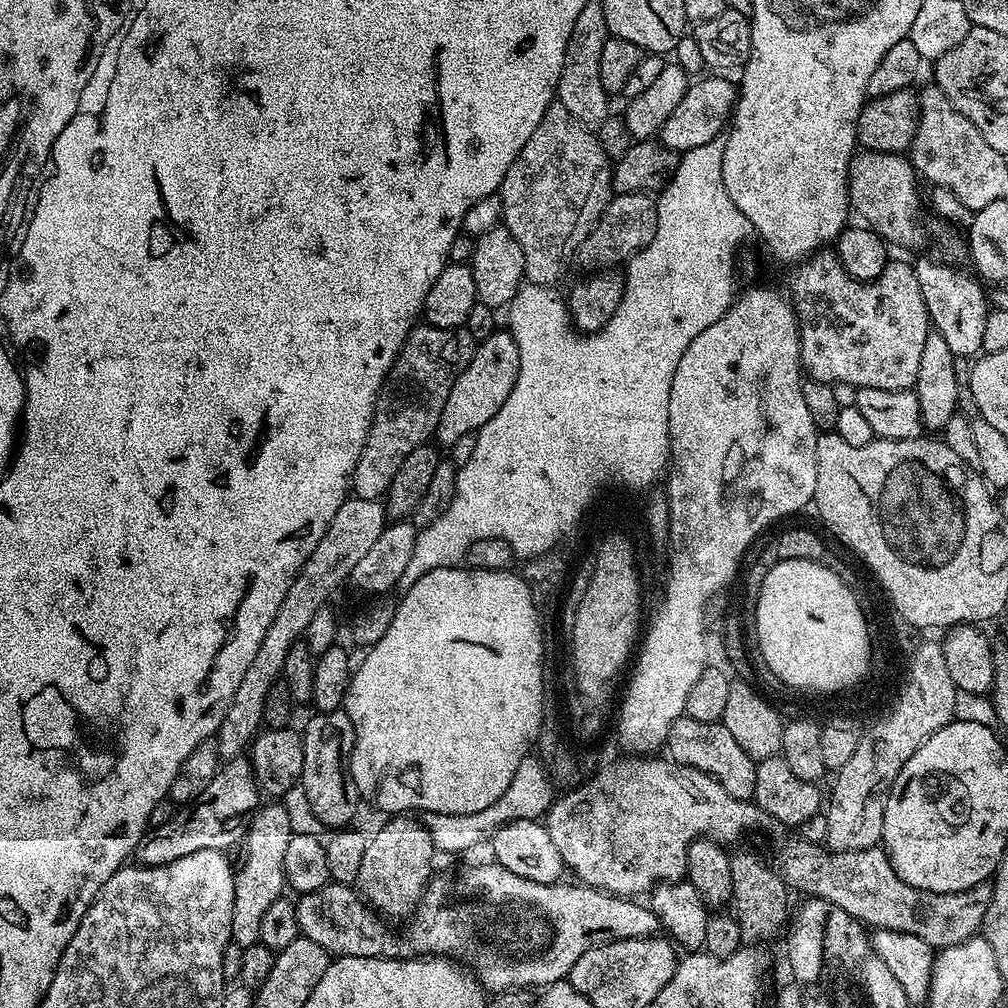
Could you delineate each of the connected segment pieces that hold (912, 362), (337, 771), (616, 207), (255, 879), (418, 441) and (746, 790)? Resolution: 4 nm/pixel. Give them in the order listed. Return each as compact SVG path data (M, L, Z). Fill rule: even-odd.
M821 250L815 256L803 261L795 269L792 276L792 292L790 299L792 309L796 312L796 321L800 327L800 362L803 371L813 380L822 380L825 384L852 384L858 388L873 388L874 390L912 390L915 389L918 378L918 365L922 359L922 345L926 343L926 334L930 331L928 311L922 302L922 290L918 287L915 267L904 260L893 259L882 270L882 274L873 280L855 280L842 270L840 259L836 257L835 251Z
M343 710L334 712L316 712L302 728L304 753L302 754L302 774L299 787L304 789L306 802L314 810L314 818L328 830L344 830L362 807L360 792L354 786L354 774L350 774L349 753L356 741L354 722L350 722L348 713Z
M622 192L613 195L598 222L576 251L574 260L584 270L612 270L615 264L623 265L641 252L656 233L656 200L646 192Z
M268 802L253 815L247 825L242 841L244 861L235 865L236 881L234 882L234 914L232 915L231 943L241 948L249 948L260 943L262 918L266 909L281 899L286 892L284 878L284 859L286 846L290 846L290 838L294 834L290 826L290 818L286 818L283 803Z
M420 322L412 329L412 333L408 335L406 342L400 347L400 352L396 356L396 360L392 363L392 368L388 372L388 376L384 379L384 383L380 385L380 396L376 399L376 409L372 415L370 434L366 438L366 446L362 446L362 452L358 458L358 466L354 466L354 474L352 475L351 491L354 493L355 499L380 500L381 498L387 497L388 491L390 490L390 482L394 482L394 474L398 474L398 469L402 467L403 460L414 450L418 450L418 446L429 443L429 441L435 437L438 418L442 418L442 406L446 406L446 398L450 398L450 390L454 386L458 374L462 374L462 370L466 370L470 358L475 354L477 343L477 340L468 333L467 327L435 328L432 324Z
M682 715L674 722L674 726L670 726L666 752L676 763L682 766L697 768L698 770L702 770L706 775L712 776L722 786L722 790L726 790L726 794L731 794L732 797L739 800L753 799L757 761L752 760L750 754L746 754L746 750L742 750L742 746L738 746L738 741L732 737L730 730L726 730L724 723L698 722L694 718Z

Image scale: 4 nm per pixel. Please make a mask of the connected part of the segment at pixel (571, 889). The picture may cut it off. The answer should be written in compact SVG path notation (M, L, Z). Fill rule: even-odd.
M487 863L476 864L473 868L458 873L456 877L433 875L424 889L424 897L416 905L416 911L403 925L405 928L401 932L391 932L387 928L389 925L368 907L355 887L329 882L318 890L303 893L295 901L300 935L310 938L310 942L318 942L322 950L336 958L442 956L453 962L463 962L484 987L485 993L495 994L515 988L543 989L549 984L565 979L574 962L578 962L578 958L582 958L586 950L615 940L655 936L661 931L658 918L652 913L651 907L647 903L639 904L639 899L613 896L610 892L602 892L599 888L587 887L580 882L530 882L530 878L518 878L518 874L510 874L510 870L506 870L500 864Z

